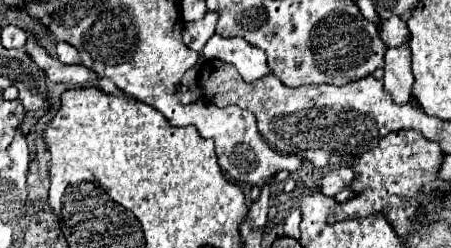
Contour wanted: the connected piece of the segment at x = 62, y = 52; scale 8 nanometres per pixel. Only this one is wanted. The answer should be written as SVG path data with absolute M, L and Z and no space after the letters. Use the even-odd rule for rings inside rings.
M57 43L57 57L63 63L77 63L77 51L67 43Z

